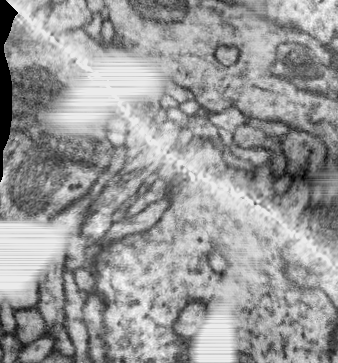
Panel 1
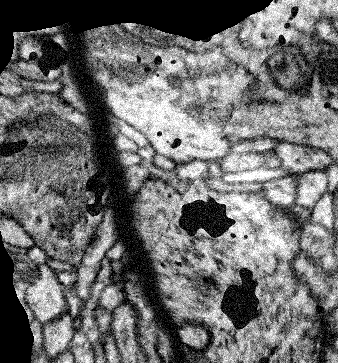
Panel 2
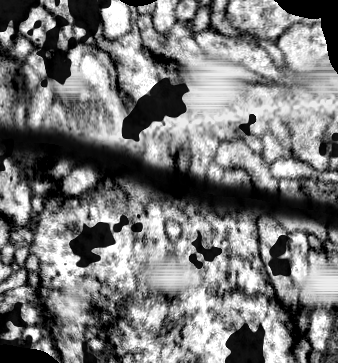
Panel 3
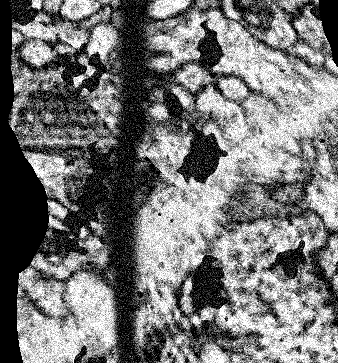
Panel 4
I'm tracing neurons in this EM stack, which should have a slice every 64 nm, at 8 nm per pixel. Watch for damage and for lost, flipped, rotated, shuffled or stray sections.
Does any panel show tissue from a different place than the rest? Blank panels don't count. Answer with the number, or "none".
none

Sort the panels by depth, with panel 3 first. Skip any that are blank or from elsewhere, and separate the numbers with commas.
3, 4, 1, 2

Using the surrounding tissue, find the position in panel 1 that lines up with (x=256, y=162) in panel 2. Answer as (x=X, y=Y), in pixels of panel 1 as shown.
(x=262, y=136)

